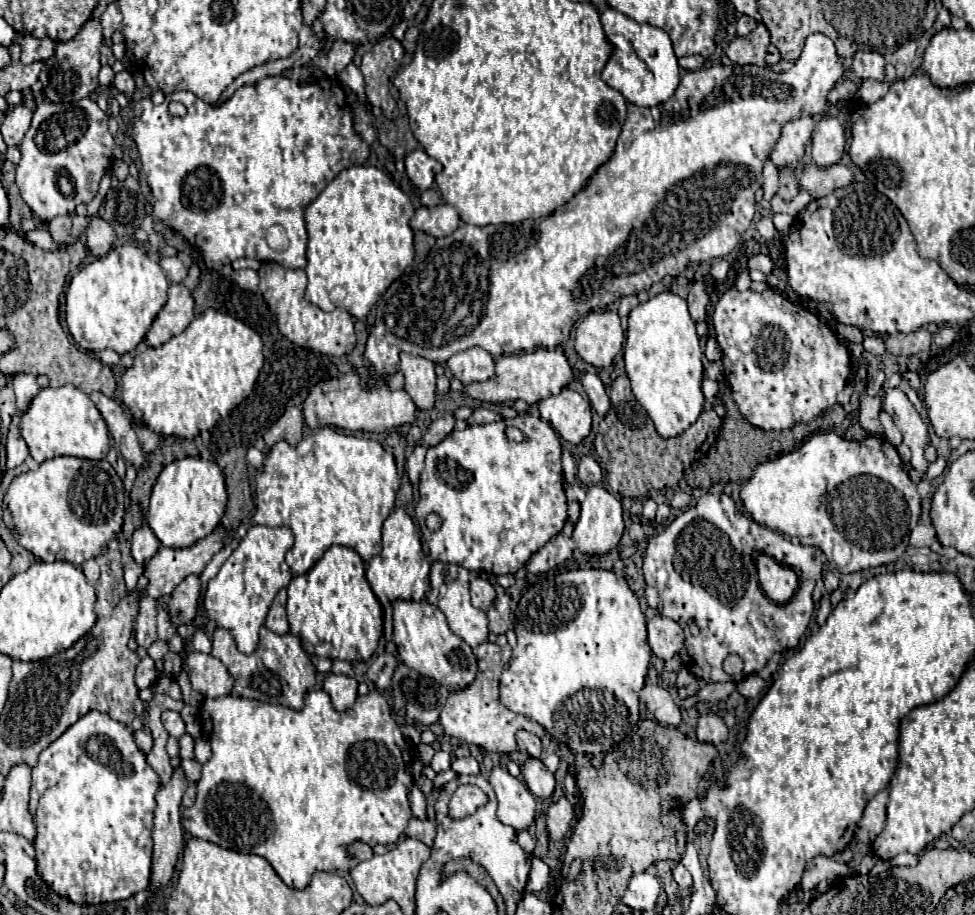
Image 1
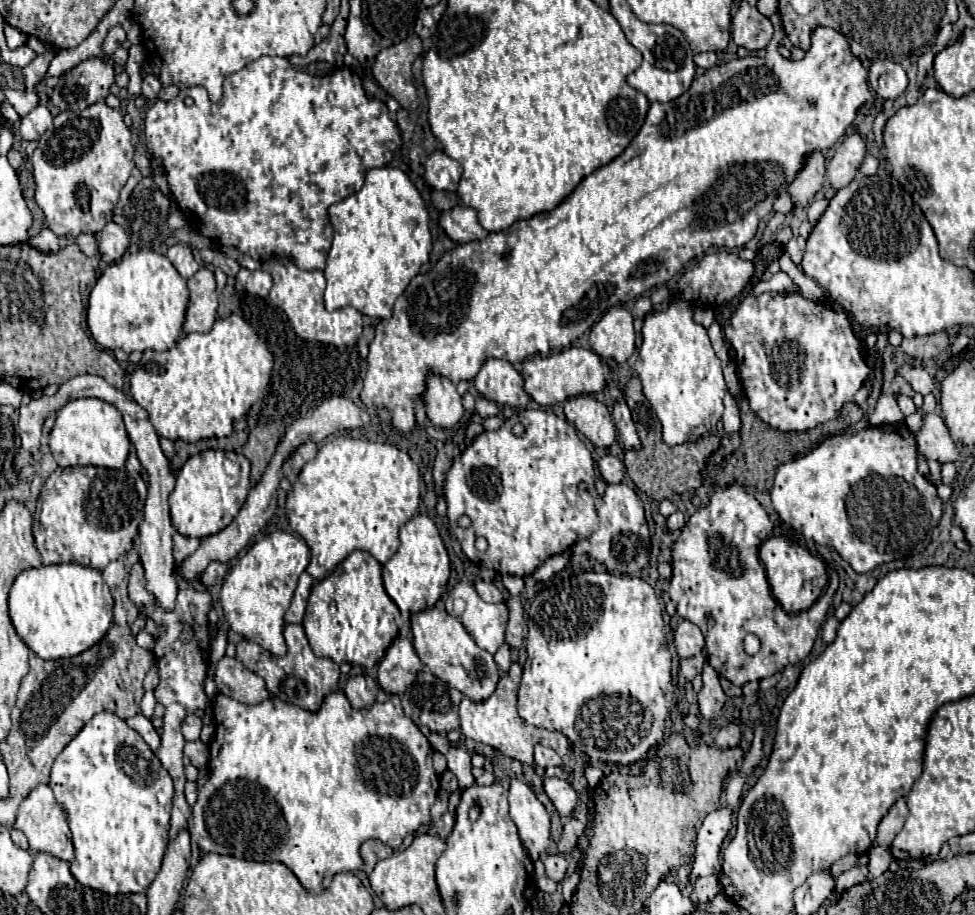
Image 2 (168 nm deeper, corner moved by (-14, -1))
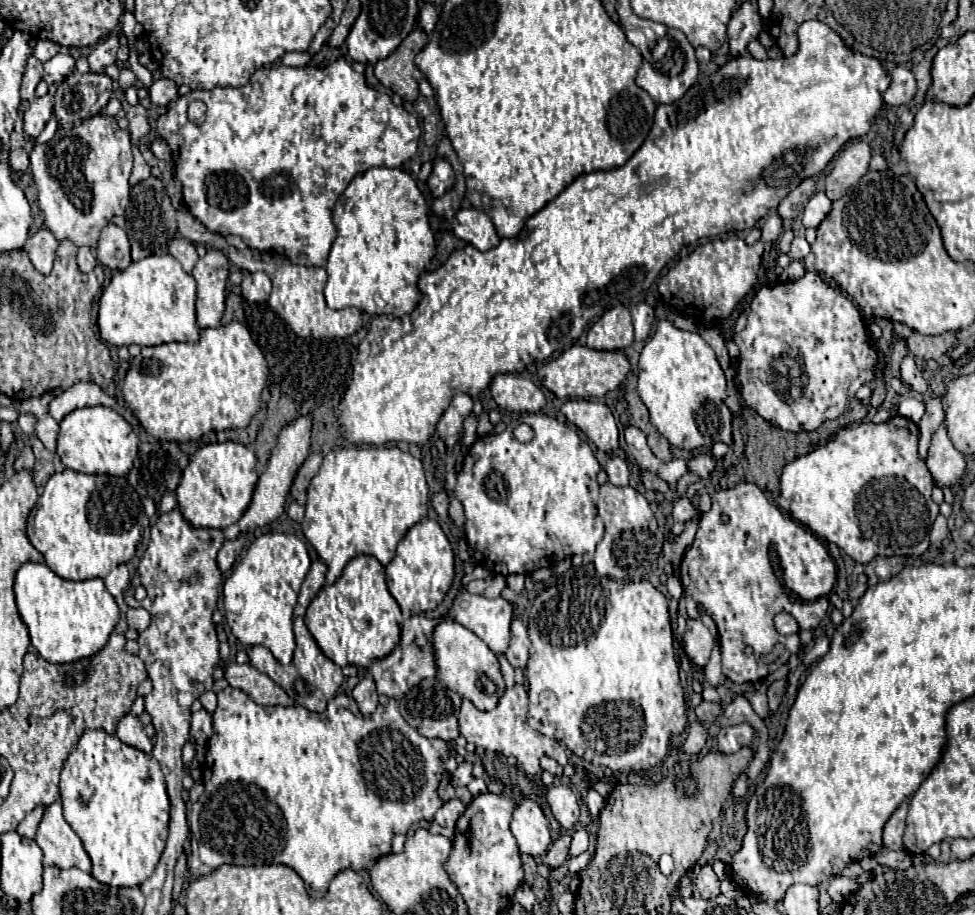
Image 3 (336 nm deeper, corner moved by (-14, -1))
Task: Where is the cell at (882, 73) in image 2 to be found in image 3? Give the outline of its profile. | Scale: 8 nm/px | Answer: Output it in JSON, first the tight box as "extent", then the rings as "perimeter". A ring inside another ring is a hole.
{"extent":[884,66,916,106],"perimeter":[[[896,66],[890,70],[892,82],[890,88],[884,92],[884,102],[890,106],[902,106],[912,102],[916,94],[916,80],[906,66]]]}

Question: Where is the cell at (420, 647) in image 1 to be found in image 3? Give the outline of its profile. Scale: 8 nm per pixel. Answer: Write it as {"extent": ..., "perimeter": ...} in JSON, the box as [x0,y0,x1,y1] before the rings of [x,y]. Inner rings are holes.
{"extent":[434,618,506,710],"perimeter":[[[452,618],[442,620],[434,628],[434,652],[436,652],[436,664],[438,664],[438,678],[452,690],[458,692],[462,698],[468,698],[478,710],[492,710],[498,700],[504,696],[506,684],[500,672],[500,664],[496,654],[468,628],[460,626]]]}

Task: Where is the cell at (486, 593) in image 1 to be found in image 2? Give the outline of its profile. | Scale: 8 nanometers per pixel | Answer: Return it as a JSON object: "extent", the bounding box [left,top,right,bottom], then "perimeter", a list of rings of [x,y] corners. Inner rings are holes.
{"extent":[474,580,504,602],"perimeter":[[[478,580],[474,586],[476,586],[476,590],[478,590],[478,594],[480,594],[482,600],[486,600],[486,602],[504,602],[502,592],[492,582],[488,584],[484,580]]]}

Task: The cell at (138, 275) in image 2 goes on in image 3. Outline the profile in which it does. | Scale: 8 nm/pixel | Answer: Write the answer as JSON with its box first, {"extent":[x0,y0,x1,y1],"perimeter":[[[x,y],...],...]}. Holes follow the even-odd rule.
{"extent":[98,254,200,346],"perimeter":[[[170,254],[164,256],[148,256],[140,262],[132,262],[126,270],[116,272],[104,290],[100,298],[100,310],[98,310],[98,328],[100,336],[114,346],[158,346],[166,342],[198,342],[200,328],[196,328],[196,280],[192,274],[184,272],[178,260]]]}

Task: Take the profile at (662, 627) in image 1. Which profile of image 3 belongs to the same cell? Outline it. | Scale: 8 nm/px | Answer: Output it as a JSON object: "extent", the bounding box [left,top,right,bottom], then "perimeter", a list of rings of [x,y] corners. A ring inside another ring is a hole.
{"extent":[684,620,714,668],"perimeter":[[[688,620],[684,634],[684,650],[688,658],[702,668],[710,660],[712,646],[714,646],[714,636],[710,634],[710,630],[700,620]]]}

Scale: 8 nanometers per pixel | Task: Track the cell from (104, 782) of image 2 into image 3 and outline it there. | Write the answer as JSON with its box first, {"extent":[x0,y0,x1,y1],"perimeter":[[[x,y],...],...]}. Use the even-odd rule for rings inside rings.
{"extent":[60,730,170,886],"perimeter":[[[86,730],[78,742],[78,748],[66,758],[60,774],[60,796],[64,806],[64,818],[80,836],[90,860],[92,876],[108,886],[140,886],[156,868],[168,838],[170,802],[166,794],[166,782],[156,760],[138,748],[120,742],[116,736],[104,730]]]}

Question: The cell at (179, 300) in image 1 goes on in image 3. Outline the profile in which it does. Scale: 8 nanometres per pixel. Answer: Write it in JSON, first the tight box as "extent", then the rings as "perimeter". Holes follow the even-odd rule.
{"extent":[192,250,230,328],"perimeter":[[[208,250],[194,266],[192,276],[198,284],[196,318],[200,328],[220,326],[224,314],[224,292],[230,274],[230,262],[224,252]]]}

